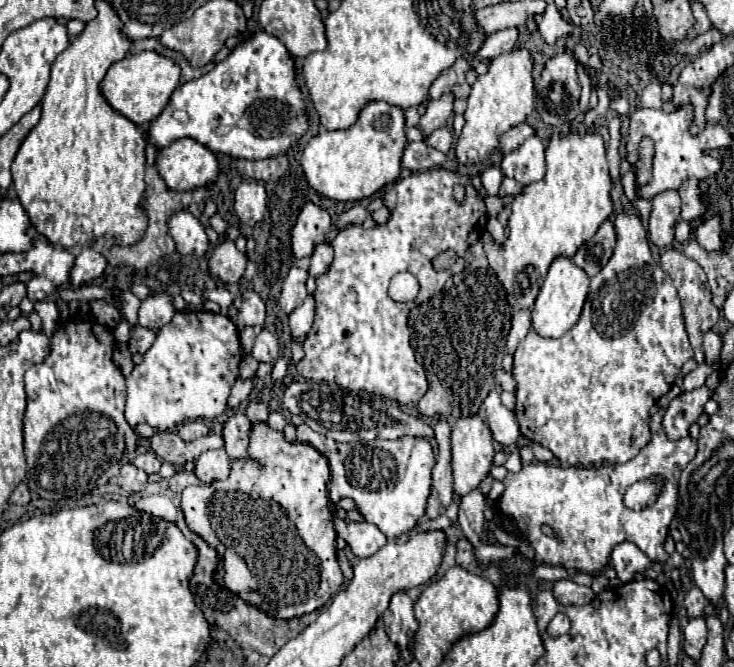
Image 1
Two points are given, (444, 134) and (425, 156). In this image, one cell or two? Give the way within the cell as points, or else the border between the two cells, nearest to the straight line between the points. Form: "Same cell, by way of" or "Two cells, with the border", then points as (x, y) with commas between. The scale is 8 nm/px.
Two cells, with the border (426, 140), (427, 145), (429, 145), (429, 147), (434, 147), (435, 149), (438, 149), (439, 151), (442, 151), (443, 153), (449, 155)

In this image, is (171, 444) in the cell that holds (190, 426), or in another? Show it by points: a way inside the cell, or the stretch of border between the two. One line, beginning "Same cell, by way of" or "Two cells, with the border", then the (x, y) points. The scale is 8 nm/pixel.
Two cells, with the border (175, 431), (176, 434), (179, 435), (179, 437), (183, 441), (186, 442), (193, 442), (195, 439), (200, 439), (201, 437), (208, 435), (211, 431)

